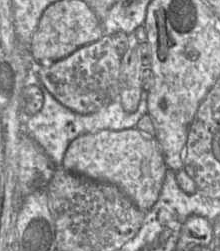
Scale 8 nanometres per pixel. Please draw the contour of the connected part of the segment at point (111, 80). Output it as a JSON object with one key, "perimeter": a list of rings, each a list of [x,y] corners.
{"perimeter":[[[104,34],[99,40],[80,47],[50,66],[39,65],[36,76],[38,82],[62,105],[79,114],[90,114],[119,100],[121,59],[122,55],[115,48],[112,37]]]}

